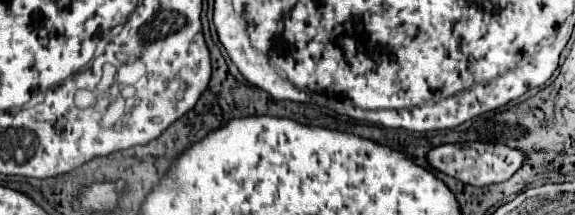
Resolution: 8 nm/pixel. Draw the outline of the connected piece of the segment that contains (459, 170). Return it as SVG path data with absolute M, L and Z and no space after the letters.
M464 142L464 144L444 144L432 148L426 156L428 164L434 170L440 170L464 184L472 186L488 186L508 180L524 162L524 154L520 150L512 150L504 144L488 144L488 142Z

